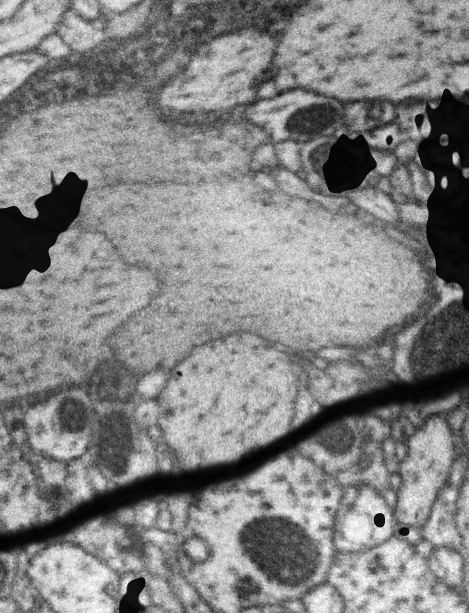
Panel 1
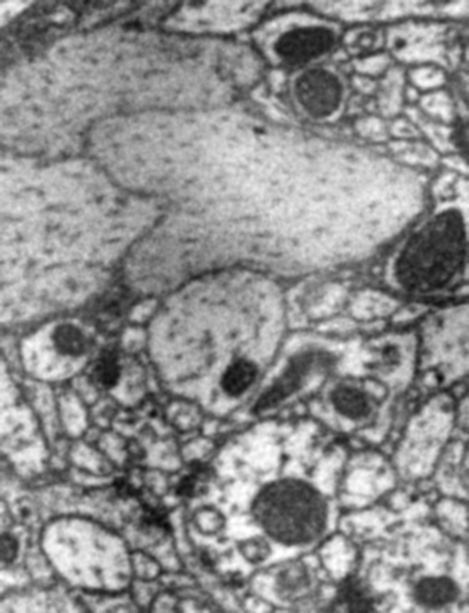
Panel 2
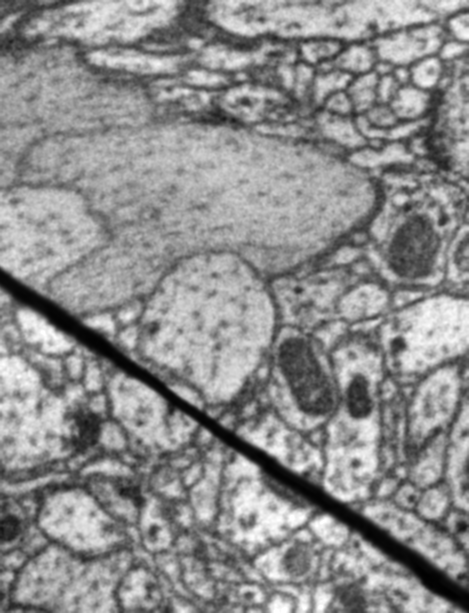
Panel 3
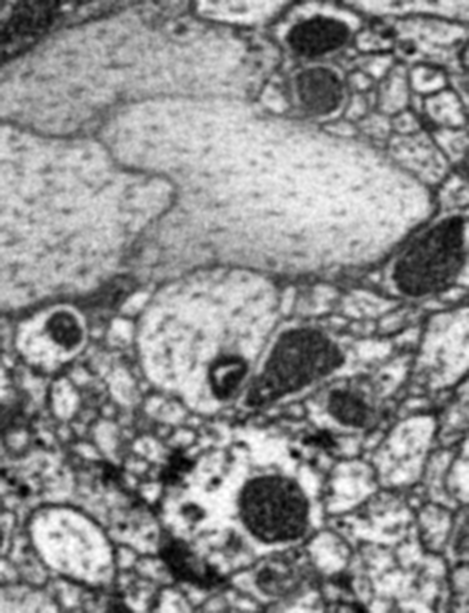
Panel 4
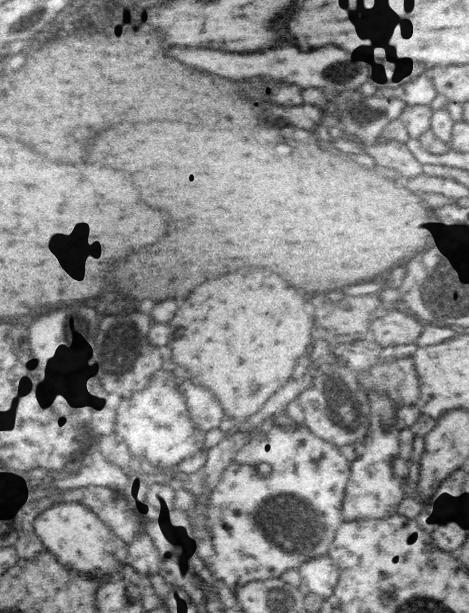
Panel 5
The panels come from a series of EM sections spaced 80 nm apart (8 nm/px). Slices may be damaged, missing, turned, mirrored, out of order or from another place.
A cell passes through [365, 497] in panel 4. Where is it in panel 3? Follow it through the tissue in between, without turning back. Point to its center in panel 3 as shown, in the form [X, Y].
[353, 443]

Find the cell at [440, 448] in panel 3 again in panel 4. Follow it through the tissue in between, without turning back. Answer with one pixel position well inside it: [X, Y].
[434, 476]

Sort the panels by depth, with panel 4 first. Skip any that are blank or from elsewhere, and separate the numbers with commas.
4, 2, 1, 5, 3

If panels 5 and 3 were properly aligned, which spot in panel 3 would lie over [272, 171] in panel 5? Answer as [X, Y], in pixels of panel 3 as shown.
[221, 161]

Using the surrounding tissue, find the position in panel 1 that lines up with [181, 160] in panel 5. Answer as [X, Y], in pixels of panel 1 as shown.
[156, 221]

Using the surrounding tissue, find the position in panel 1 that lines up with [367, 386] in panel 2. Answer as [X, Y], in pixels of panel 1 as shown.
[359, 426]

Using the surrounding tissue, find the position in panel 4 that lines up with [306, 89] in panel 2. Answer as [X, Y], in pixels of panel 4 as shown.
[311, 85]

